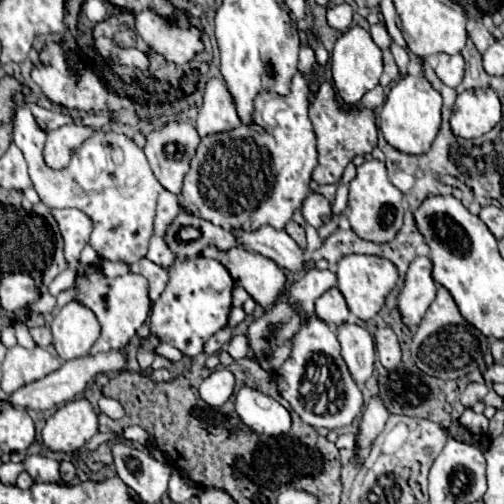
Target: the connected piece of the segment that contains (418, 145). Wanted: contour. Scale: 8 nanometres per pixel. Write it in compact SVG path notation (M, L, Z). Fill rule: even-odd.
M424 76L400 78L380 110L380 130L384 140L398 152L404 154L426 154L440 130L440 108L442 96L430 86Z

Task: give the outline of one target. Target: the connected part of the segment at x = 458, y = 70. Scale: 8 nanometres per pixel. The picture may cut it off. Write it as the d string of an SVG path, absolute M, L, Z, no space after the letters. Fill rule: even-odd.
M438 54L438 66L434 70L446 86L456 88L464 78L464 58L462 54Z

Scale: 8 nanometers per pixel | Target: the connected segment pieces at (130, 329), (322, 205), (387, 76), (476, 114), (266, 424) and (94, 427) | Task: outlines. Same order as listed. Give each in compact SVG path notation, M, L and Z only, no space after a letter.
M80 264L78 278L76 278L76 286L78 286L76 300L84 302L96 314L96 318L102 326L100 338L92 346L90 354L108 352L114 348L126 348L126 344L136 336L138 328L146 322L146 318L150 314L150 298L148 298L146 278L140 274L124 274L124 276L110 280L110 278L104 278L100 272L94 272L92 276L84 276L84 270L86 270L86 266Z
M310 192L308 198L302 202L302 216L310 226L318 228L322 224L322 220L332 218L332 206L322 194Z
M382 50L382 52L384 52L384 74L380 78L380 84L386 88L400 78L400 72L398 72L398 66L396 66L390 50Z
M476 88L458 94L450 126L454 136L480 138L490 132L502 118L500 100L492 88Z
M240 388L236 394L236 414L258 434L278 436L292 428L290 412L280 402L254 388Z
M80 398L80 400L72 400L68 404L64 404L62 408L56 410L54 416L50 416L46 420L46 426L42 430L42 444L50 452L72 454L74 450L78 450L80 446L84 446L86 440L90 440L96 432L98 432L98 416L92 410L92 406L88 404L88 400Z

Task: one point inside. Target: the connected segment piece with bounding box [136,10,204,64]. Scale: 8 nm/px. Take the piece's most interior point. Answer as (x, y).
(179, 46)

